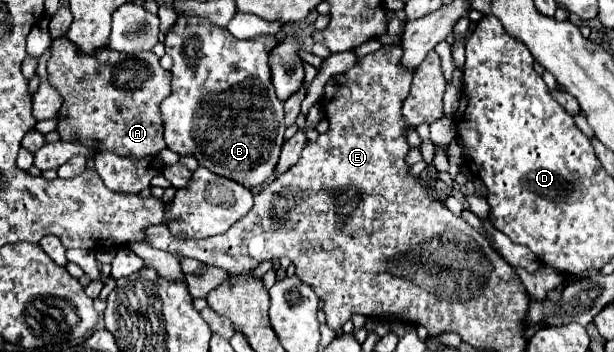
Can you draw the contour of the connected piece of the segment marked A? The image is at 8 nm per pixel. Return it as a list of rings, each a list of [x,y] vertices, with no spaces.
[[[60,37],[52,43],[52,57],[48,61],[48,79],[64,97],[64,103],[58,113],[58,133],[64,141],[80,143],[88,147],[90,153],[108,151],[116,155],[132,155],[132,157],[148,157],[160,153],[164,143],[162,129],[162,113],[160,103],[170,95],[170,71],[162,69],[158,57],[152,51],[136,51],[136,57],[104,49],[96,59],[88,59],[86,55],[76,53],[72,43],[66,37]]]

